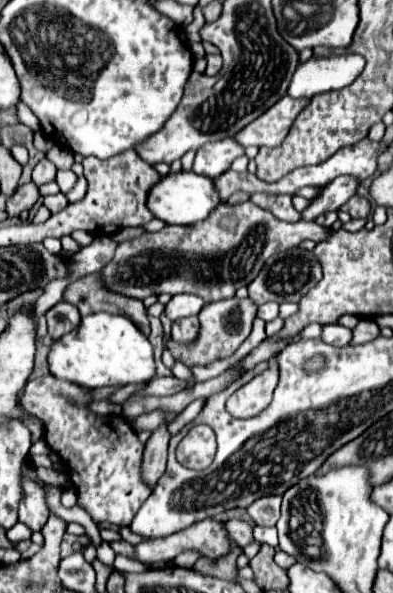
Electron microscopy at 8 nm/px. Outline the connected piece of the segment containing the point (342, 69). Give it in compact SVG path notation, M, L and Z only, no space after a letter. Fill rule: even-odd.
M356 54L346 56L332 56L332 58L310 58L308 62L300 64L292 76L286 96L292 100L310 98L318 92L326 90L340 90L362 72L364 58Z

